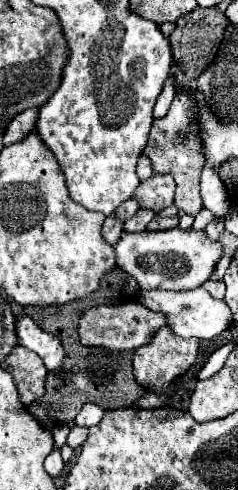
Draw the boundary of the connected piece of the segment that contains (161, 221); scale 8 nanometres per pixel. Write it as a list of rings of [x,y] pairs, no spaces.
[[[154,216],[152,218],[152,222],[148,224],[148,228],[146,230],[150,230],[150,232],[158,232],[158,230],[170,230],[170,228],[176,228],[178,226],[178,216],[170,216],[170,218],[166,218],[166,216]]]

